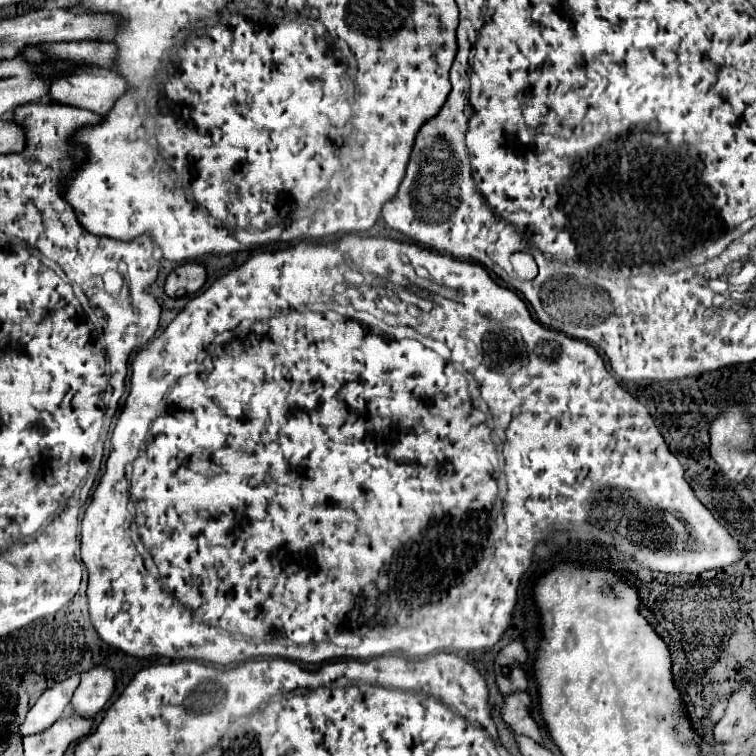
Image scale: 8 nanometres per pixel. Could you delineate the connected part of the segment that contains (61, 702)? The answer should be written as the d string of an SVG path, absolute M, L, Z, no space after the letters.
M75 673L69 679L53 685L51 689L47 689L37 699L37 703L29 709L25 721L21 723L21 727L19 727L21 735L39 733L39 731L47 729L53 721L57 721L61 717L63 709L69 705L77 685L79 685L79 673Z

